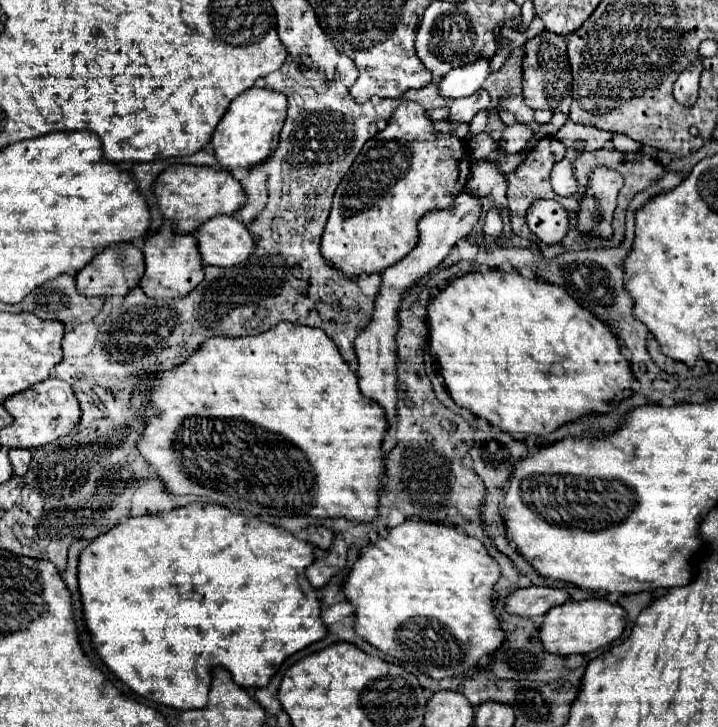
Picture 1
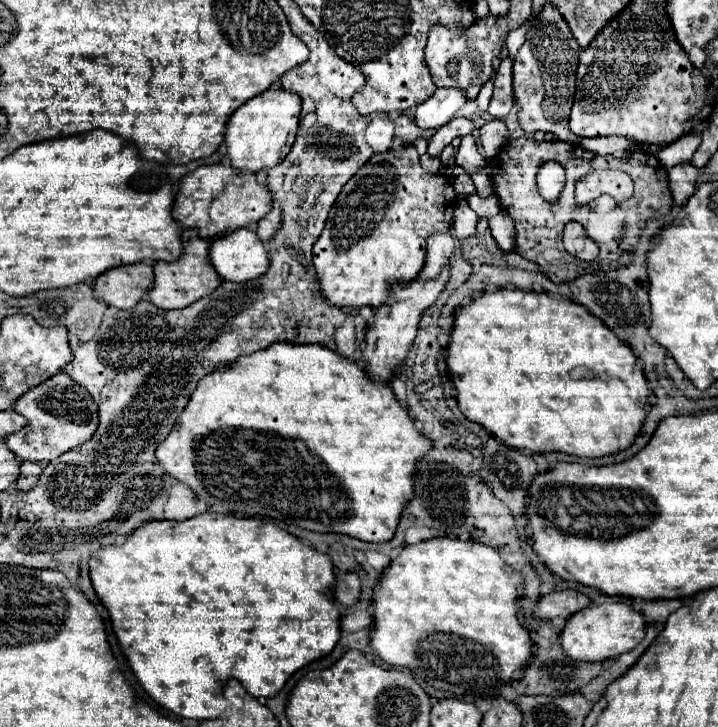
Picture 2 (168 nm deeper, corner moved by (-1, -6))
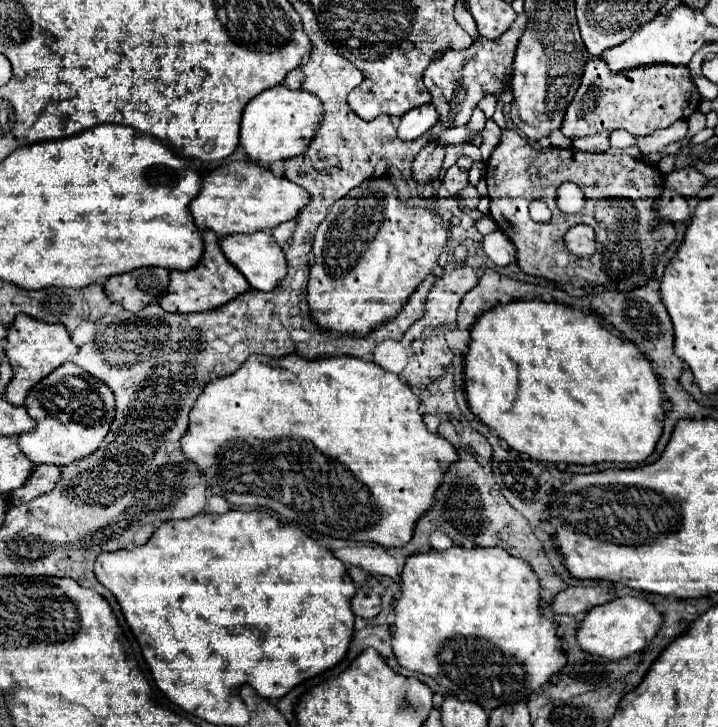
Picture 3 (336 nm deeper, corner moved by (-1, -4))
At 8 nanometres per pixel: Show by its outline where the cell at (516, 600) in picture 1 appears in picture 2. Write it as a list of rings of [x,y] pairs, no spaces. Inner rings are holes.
[[[578,590],[550,592],[540,598],[538,612],[534,616],[542,620],[568,620],[568,616],[584,610],[586,606],[590,606],[590,598]]]

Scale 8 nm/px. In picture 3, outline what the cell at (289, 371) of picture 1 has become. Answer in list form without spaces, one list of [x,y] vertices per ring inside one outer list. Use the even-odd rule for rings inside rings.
[[[290,354],[290,356],[284,356],[280,362],[272,356],[252,356],[234,374],[208,382],[208,386],[198,396],[194,408],[190,410],[190,426],[180,440],[180,448],[184,458],[194,462],[198,470],[208,478],[210,492],[214,496],[226,498],[230,504],[268,508],[284,516],[286,520],[292,520],[308,530],[320,532],[330,538],[374,542],[384,548],[392,548],[392,546],[400,548],[412,538],[416,520],[432,506],[432,496],[442,480],[442,474],[446,472],[448,464],[454,462],[458,456],[454,446],[448,440],[444,440],[438,434],[430,434],[426,430],[426,424],[422,422],[422,414],[418,406],[420,406],[420,398],[414,396],[410,386],[406,386],[396,374],[390,374],[380,366],[376,366],[374,362],[366,362],[356,356],[328,356],[328,358],[308,360],[298,354]]]

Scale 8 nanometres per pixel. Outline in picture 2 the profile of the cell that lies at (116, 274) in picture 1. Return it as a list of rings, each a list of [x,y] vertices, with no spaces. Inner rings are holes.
[[[132,264],[112,268],[100,274],[94,282],[96,300],[120,310],[134,308],[142,296],[154,286],[154,268],[150,264]]]

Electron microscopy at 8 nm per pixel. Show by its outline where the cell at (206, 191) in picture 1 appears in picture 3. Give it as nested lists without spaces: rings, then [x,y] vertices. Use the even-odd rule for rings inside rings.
[[[232,162],[202,176],[202,186],[198,196],[190,204],[190,214],[198,230],[212,230],[220,238],[224,238],[228,234],[270,230],[280,222],[296,218],[306,202],[308,192],[288,182],[286,178],[276,178],[254,162]]]

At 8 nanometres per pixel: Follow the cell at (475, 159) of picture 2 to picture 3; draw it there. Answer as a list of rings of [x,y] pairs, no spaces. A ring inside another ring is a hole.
[[[482,160],[476,162],[476,164],[472,164],[472,168],[470,168],[470,172],[468,172],[468,182],[470,182],[472,186],[476,186],[476,184],[482,180],[484,168],[486,168],[486,164],[484,164]]]

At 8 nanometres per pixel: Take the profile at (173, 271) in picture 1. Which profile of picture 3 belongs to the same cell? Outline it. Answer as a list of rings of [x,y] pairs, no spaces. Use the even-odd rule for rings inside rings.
[[[210,230],[202,232],[202,240],[204,240],[204,254],[200,258],[200,262],[182,272],[182,270],[172,270],[170,272],[170,284],[168,284],[168,292],[164,294],[164,298],[160,298],[160,306],[166,312],[204,312],[204,310],[212,310],[218,308],[222,304],[226,304],[228,300],[236,298],[238,294],[250,290],[248,282],[244,280],[244,276],[224,258],[222,250],[220,250],[220,240],[216,234],[212,234]]]

